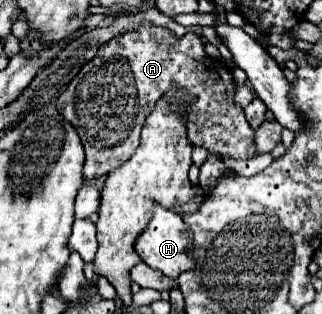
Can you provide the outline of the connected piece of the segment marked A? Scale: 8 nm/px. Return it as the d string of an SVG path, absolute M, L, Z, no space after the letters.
M145 25L139 27L135 33L125 33L123 37L115 37L115 41L103 45L103 49L99 49L99 57L95 57L95 61L89 61L57 99L57 111L77 129L85 147L85 181L97 181L99 177L109 175L131 159L131 155L139 147L141 127L147 115L155 109L157 101L163 99L173 87L181 87L187 93L185 123L189 141L193 145L205 147L217 159L249 159L259 155L255 149L255 131L247 123L243 109L237 107L233 99L237 83L231 69L221 61L211 59L203 49L203 41L195 33L187 33L178 40L176 35L167 29Z

